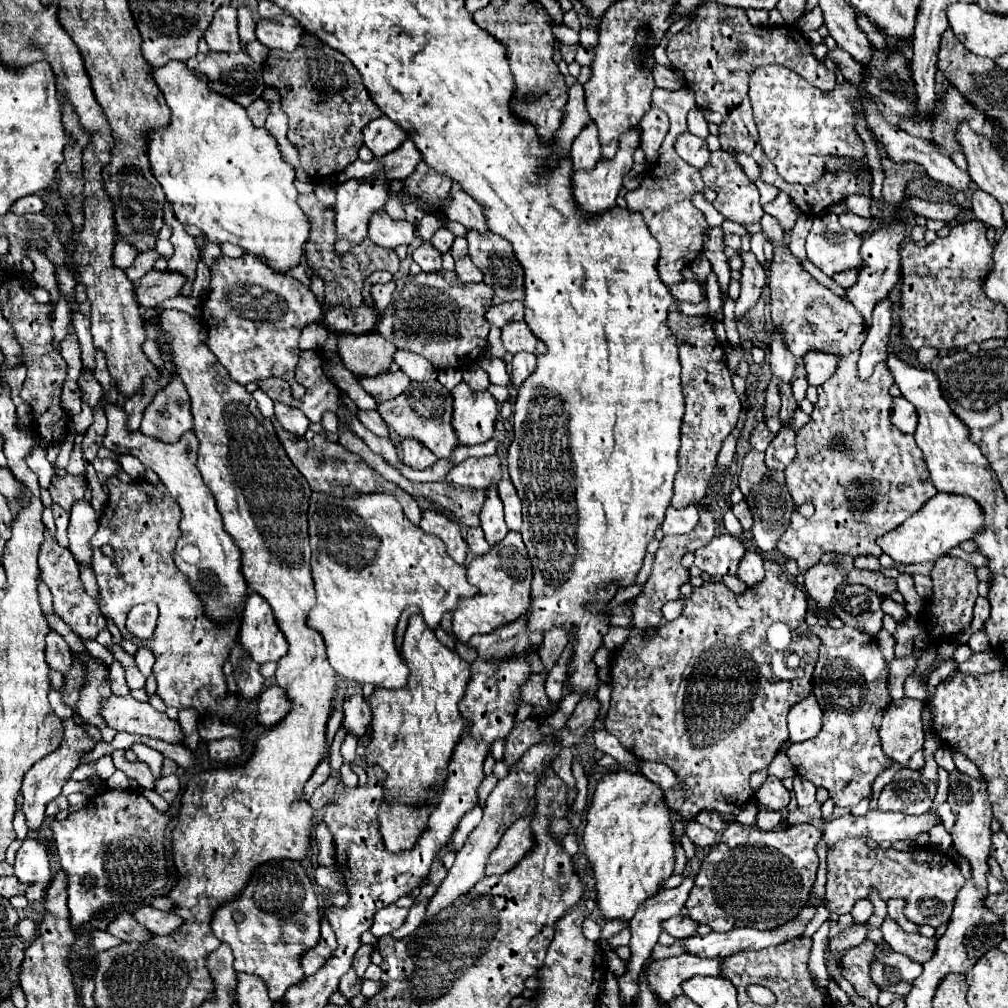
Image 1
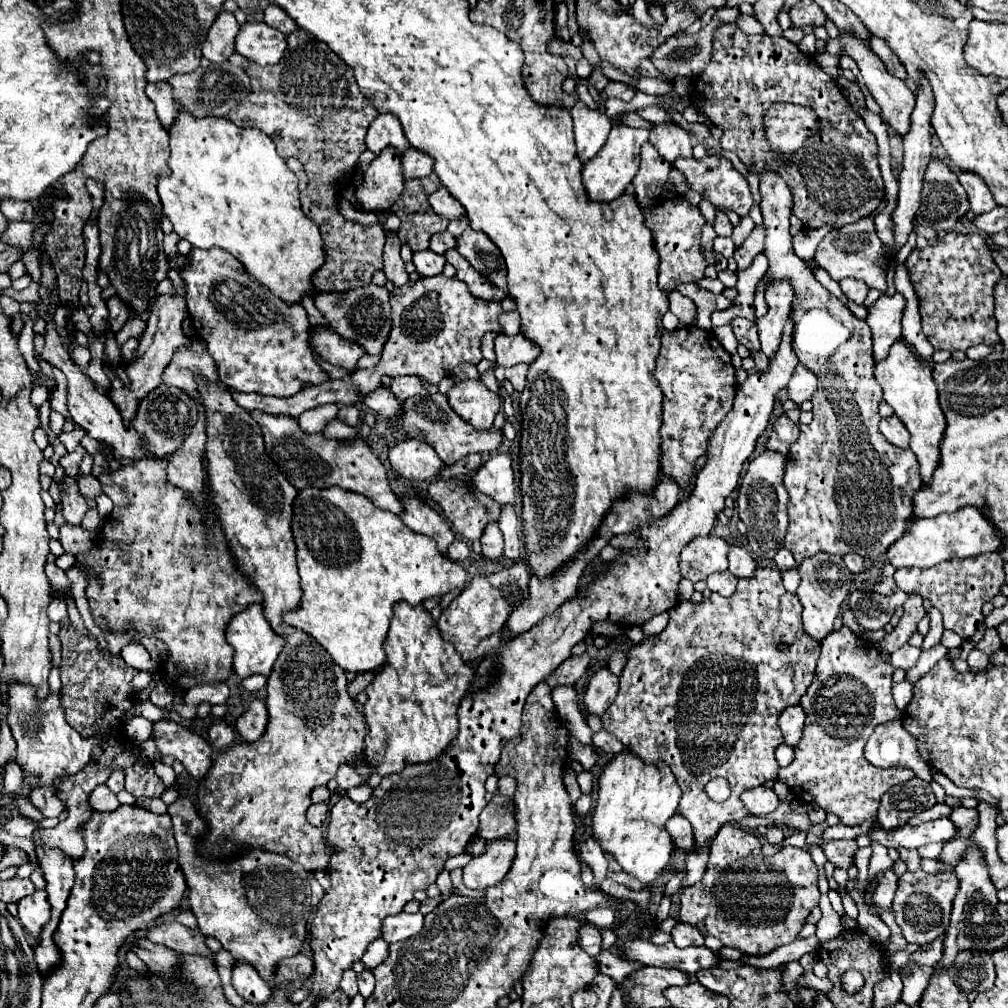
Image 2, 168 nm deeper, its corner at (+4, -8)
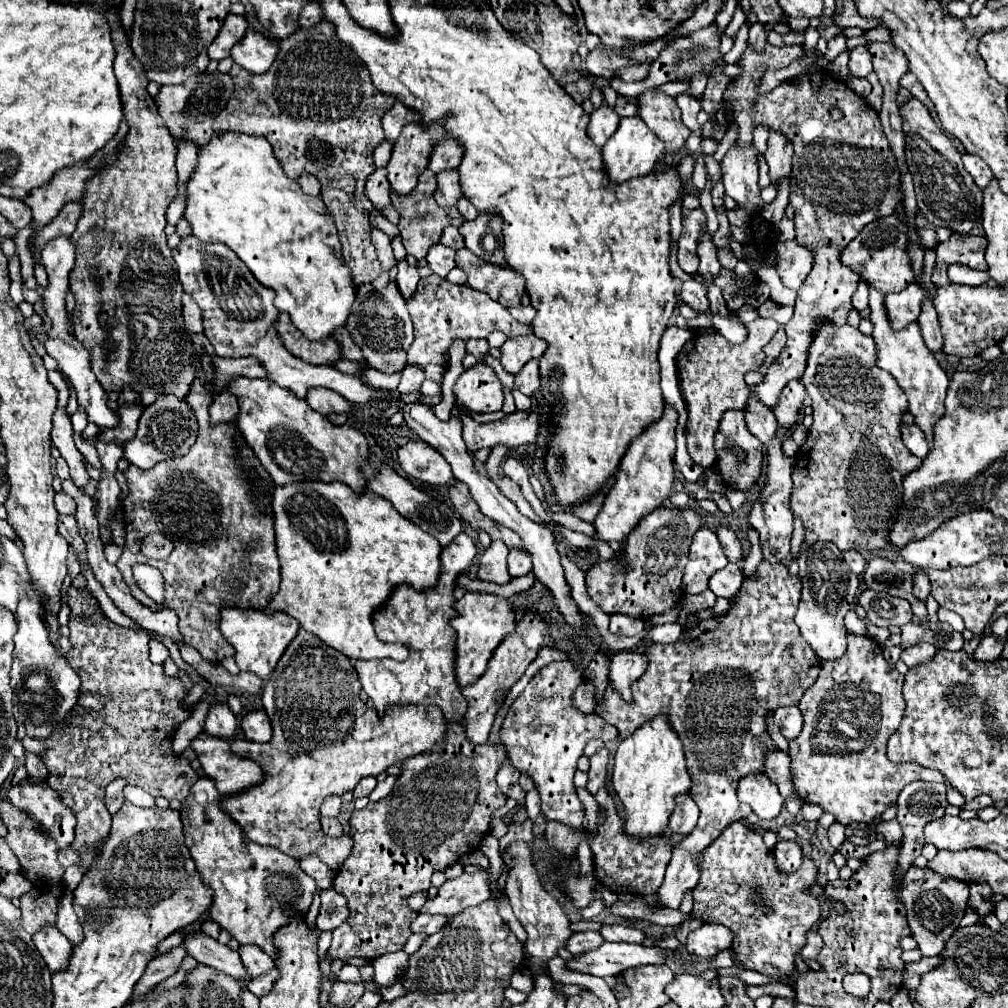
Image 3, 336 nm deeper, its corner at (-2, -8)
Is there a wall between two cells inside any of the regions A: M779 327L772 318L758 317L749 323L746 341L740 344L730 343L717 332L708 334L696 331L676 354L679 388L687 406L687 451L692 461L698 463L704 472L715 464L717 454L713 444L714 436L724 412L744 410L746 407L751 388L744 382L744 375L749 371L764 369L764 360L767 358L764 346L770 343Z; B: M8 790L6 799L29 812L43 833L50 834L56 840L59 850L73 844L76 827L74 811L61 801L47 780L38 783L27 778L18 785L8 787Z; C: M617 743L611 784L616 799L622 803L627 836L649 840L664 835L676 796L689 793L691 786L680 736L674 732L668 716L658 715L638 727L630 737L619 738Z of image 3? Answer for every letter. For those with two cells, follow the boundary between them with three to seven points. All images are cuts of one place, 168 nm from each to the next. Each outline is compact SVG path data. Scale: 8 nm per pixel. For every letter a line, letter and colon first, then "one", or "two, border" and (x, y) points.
A: one
B: one
C: one

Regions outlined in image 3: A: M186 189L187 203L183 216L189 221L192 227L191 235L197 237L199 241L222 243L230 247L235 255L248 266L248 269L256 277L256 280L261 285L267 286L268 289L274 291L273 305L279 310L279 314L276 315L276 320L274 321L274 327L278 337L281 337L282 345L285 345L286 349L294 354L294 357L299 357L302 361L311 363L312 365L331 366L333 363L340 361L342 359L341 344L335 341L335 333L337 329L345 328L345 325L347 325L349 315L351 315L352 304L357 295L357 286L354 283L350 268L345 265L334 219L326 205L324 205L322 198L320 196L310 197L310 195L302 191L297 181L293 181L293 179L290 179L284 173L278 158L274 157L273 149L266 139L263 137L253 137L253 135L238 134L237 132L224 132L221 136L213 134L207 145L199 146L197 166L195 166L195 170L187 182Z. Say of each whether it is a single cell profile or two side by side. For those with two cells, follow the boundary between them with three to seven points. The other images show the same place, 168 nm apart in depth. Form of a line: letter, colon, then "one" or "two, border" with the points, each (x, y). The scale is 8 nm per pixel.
A: two, border (279, 310), (282, 310), (289, 320), (311, 340), (326, 337), (334, 338)

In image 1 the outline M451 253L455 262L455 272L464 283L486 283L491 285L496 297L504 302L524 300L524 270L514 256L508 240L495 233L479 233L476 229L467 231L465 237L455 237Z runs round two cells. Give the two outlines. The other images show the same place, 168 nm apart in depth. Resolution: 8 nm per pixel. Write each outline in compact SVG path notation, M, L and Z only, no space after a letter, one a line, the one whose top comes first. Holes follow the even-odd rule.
M470 229L466 233L468 254L476 267L484 274L483 283L491 285L496 297L504 302L524 300L524 270L514 256L514 250L508 240L499 237L495 233L479 233L476 229Z
M455 237L449 253L451 253L455 262L456 275L458 275L462 282L483 282L484 274L482 274L481 269L476 267L476 264L470 259L465 237Z

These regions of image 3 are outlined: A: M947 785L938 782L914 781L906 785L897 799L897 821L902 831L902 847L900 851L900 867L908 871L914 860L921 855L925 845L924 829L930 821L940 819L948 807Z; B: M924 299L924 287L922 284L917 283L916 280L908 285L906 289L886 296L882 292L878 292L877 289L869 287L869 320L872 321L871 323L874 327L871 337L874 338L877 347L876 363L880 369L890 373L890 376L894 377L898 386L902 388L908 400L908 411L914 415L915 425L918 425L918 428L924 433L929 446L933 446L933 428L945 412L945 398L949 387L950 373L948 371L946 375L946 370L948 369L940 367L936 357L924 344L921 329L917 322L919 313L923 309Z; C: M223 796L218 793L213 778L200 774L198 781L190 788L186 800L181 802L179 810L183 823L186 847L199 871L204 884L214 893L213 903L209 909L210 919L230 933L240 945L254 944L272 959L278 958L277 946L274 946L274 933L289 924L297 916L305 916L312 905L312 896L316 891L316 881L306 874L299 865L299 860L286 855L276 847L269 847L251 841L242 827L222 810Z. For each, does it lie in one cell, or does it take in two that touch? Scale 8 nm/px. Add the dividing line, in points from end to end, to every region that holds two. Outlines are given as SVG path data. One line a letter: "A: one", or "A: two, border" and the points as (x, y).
A: one
B: two, border (885, 296), (883, 303), (892, 327), (895, 329), (904, 328), (912, 321), (916, 322)
C: one

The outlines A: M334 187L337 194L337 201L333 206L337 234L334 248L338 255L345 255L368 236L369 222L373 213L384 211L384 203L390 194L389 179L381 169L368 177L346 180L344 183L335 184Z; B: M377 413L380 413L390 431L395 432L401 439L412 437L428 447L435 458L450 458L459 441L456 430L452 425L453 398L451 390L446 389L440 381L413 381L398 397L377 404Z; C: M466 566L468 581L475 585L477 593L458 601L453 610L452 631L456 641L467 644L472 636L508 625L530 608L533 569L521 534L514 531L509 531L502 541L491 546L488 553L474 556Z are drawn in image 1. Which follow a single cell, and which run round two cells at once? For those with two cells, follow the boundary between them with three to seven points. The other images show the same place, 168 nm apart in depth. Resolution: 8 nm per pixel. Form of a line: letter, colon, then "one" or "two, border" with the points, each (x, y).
A: one
B: one
C: one

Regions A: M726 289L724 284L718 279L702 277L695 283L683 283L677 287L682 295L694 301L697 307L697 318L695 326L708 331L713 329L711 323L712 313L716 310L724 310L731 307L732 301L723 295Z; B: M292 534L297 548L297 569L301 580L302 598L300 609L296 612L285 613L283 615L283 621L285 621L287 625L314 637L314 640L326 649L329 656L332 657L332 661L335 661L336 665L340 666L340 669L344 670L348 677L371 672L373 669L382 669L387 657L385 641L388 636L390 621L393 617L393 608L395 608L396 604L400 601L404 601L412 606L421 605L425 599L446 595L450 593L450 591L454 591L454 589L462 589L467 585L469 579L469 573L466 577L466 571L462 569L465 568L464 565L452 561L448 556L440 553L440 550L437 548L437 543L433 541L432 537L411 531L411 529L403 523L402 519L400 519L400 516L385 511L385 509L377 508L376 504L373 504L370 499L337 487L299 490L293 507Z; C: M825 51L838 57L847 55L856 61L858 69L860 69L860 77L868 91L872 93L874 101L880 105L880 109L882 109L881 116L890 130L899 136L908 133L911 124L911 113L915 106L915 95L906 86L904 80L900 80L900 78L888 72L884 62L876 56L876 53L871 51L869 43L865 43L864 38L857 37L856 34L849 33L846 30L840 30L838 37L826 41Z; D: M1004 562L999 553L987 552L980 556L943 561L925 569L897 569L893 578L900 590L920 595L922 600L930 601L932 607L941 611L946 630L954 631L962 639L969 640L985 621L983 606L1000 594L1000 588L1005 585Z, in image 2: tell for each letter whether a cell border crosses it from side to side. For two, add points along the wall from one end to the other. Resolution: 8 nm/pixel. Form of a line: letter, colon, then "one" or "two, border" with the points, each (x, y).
A: two, border (694, 283), (714, 293), (722, 294)
B: one
C: one
D: one

